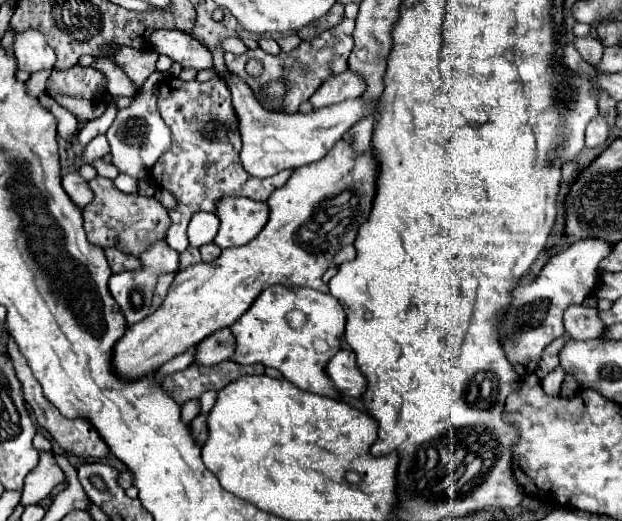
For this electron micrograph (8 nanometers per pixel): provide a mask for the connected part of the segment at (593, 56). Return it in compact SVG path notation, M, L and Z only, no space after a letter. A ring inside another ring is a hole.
M587 36L587 38L575 38L575 48L581 54L581 58L589 64L597 64L603 56L603 44L599 44L597 38Z

